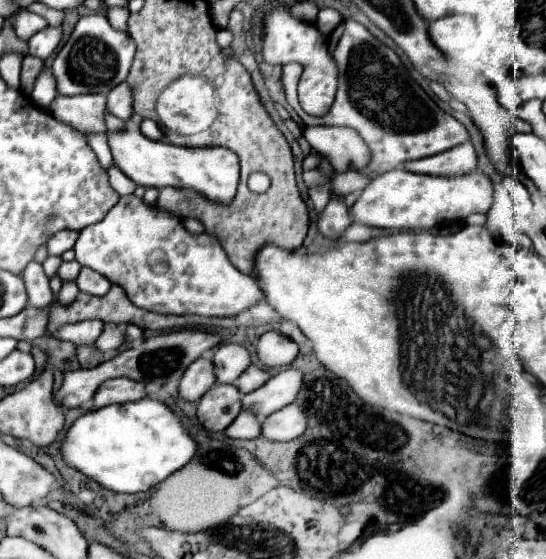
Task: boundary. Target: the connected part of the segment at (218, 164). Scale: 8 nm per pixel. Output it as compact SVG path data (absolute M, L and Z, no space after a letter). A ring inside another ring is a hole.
M136 129L108 133L108 143L114 155L114 163L122 169L122 173L146 189L192 189L202 197L222 205L232 203L238 191L240 163L228 147L178 147L162 141L150 141Z

